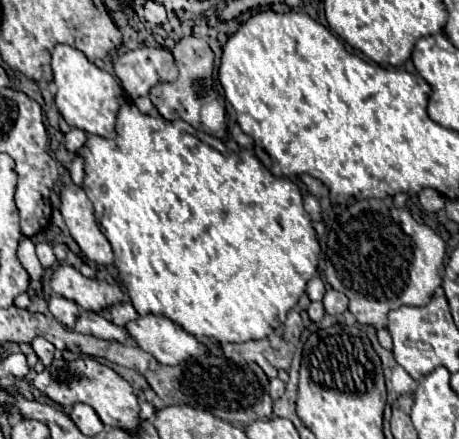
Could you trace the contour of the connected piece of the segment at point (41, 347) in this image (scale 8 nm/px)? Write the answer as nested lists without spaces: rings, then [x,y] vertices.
[[[36,337],[36,339],[32,341],[32,349],[34,349],[34,353],[38,355],[38,359],[40,359],[44,365],[50,365],[50,361],[52,361],[52,357],[54,357],[54,345],[52,345],[52,343],[48,343],[44,337]]]

